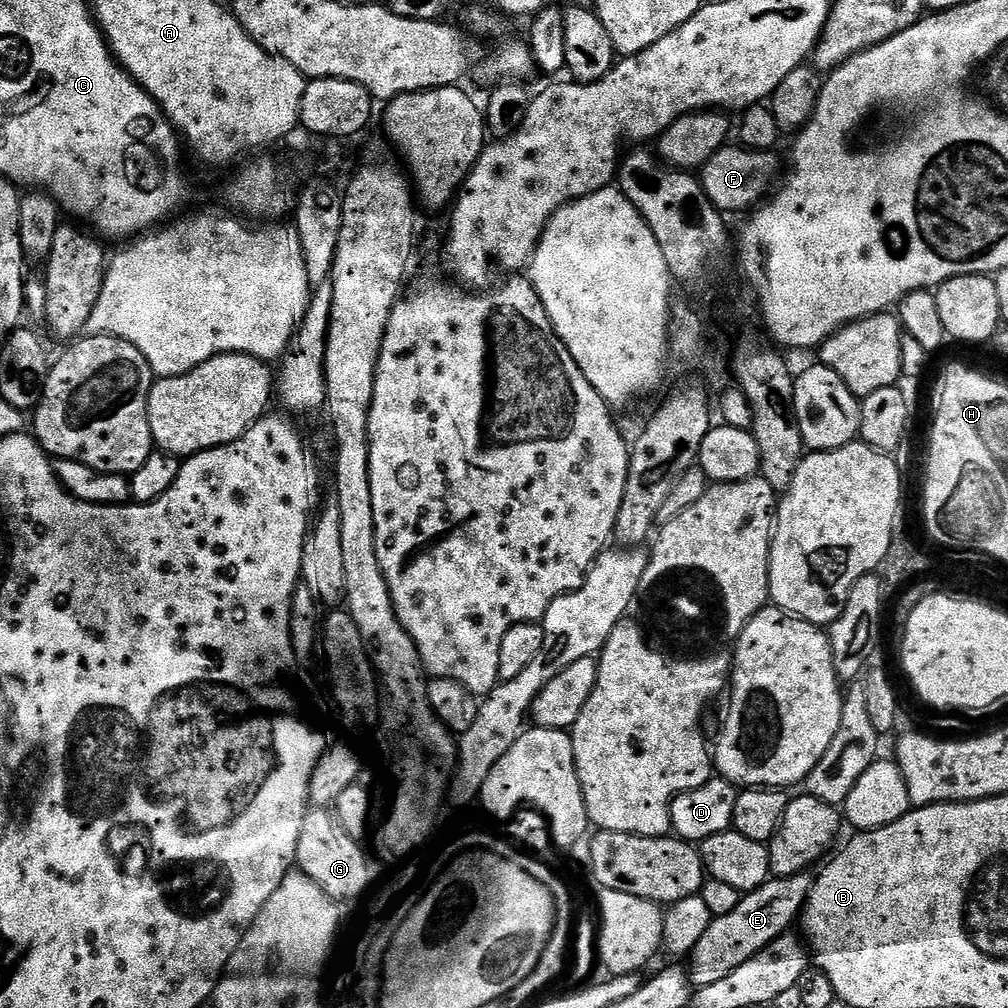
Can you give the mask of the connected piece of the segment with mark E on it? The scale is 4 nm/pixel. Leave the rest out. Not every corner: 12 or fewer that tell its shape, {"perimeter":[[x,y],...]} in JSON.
{"perimeter":[[808,872],[770,878],[715,917],[693,985],[730,978],[801,919]]}

